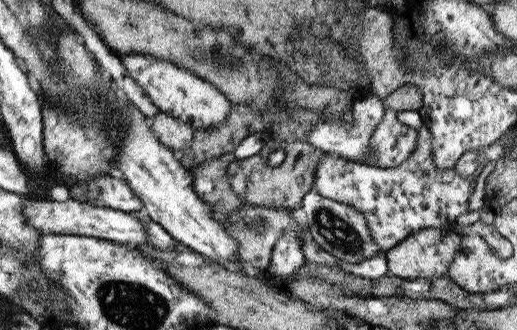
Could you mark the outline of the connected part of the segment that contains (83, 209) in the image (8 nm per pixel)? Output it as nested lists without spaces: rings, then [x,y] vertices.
[[[27,196],[24,217],[43,235],[47,233],[85,235],[129,246],[148,242],[147,227],[135,215],[119,209],[113,210],[113,208],[97,206],[93,203],[87,204],[72,198],[65,202],[58,202],[53,199],[41,200]]]

